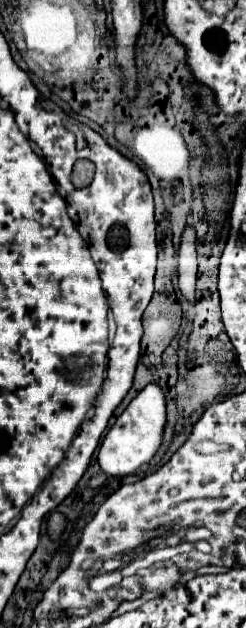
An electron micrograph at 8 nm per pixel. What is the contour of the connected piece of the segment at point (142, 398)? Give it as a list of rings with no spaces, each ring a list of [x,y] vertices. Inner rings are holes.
[[[157,384],[145,386],[135,400],[127,406],[127,410],[117,418],[115,426],[107,432],[101,448],[99,448],[99,464],[103,472],[111,476],[133,474],[141,464],[149,462],[157,448],[161,446],[165,424],[165,396]]]

